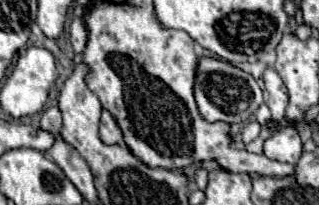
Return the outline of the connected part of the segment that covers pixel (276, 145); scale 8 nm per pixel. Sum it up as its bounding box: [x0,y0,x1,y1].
[264,128,302,164]

